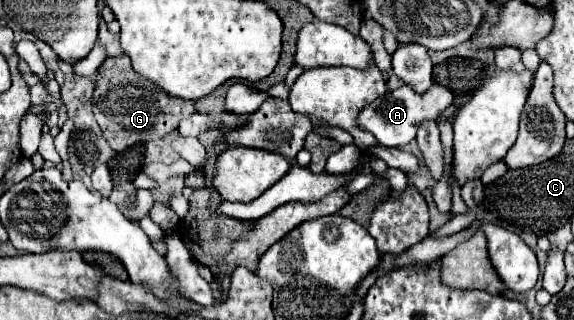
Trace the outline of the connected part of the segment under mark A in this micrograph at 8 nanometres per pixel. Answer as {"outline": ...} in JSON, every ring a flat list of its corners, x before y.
{"outline":[[403,85,403,87,395,89,395,91,385,93,383,97,375,99,371,105,367,105,365,111,359,113,359,125,363,129,371,131,381,145,403,147,405,143,415,139,417,129,425,121,437,119,437,115,443,109,447,109,451,103,453,103,453,93,447,87,443,87,443,85,431,85,423,95,415,93,409,85]]}

